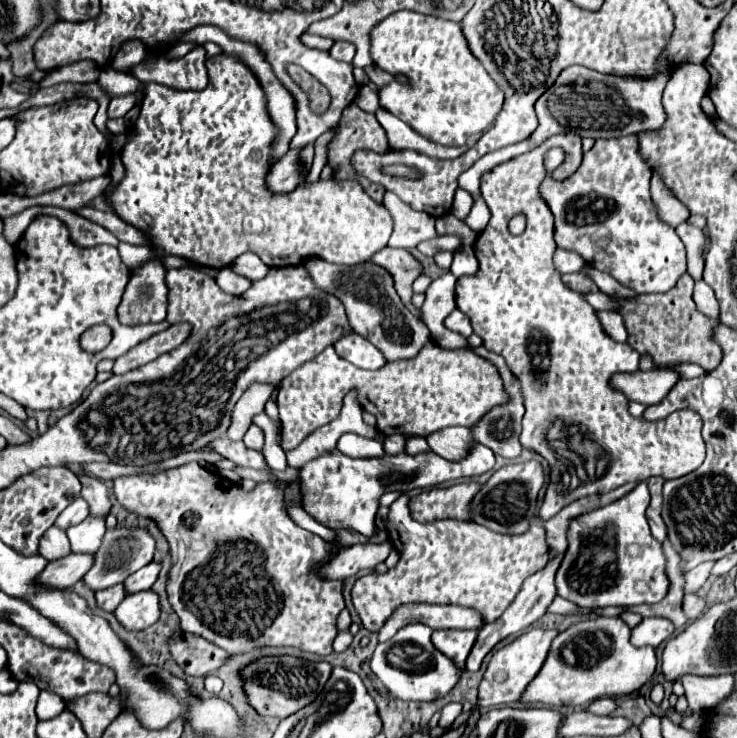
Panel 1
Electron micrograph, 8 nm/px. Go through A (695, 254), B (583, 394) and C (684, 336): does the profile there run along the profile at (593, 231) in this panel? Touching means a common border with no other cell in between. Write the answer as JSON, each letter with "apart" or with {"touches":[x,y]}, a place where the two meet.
{"A":{"touches":[684,246]},"B":{"touches":[551,213]},"C":{"touches":[664,291]}}

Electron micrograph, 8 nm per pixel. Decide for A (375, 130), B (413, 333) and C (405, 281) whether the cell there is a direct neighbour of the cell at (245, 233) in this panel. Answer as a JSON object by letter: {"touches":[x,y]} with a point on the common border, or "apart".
{"A":{"touches":[342,180]},"B":{"touches":[333,262]},"C":{"touches":[377,251]}}

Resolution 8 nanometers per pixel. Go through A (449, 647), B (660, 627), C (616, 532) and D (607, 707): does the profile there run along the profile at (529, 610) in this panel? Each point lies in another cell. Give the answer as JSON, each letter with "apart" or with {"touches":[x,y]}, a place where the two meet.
{"A":{"touches":[471,649]},"B":"apart","C":{"touches":[555,573]},"D":"apart"}

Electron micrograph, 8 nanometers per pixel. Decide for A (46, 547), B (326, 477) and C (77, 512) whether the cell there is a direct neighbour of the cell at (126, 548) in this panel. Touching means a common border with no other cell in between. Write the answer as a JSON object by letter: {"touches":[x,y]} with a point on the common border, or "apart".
{"A":"apart","B":"apart","C":"apart"}

